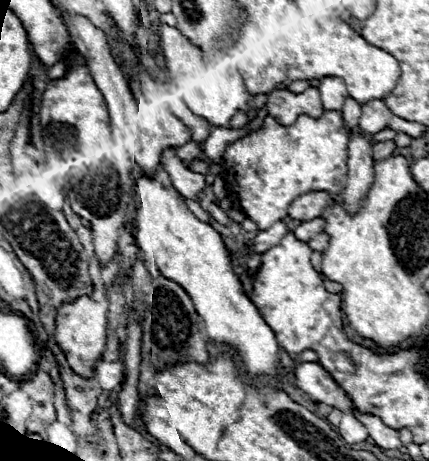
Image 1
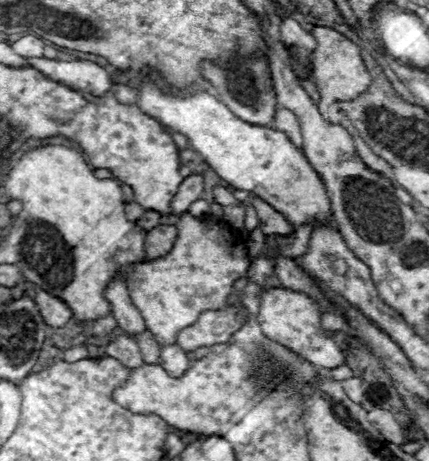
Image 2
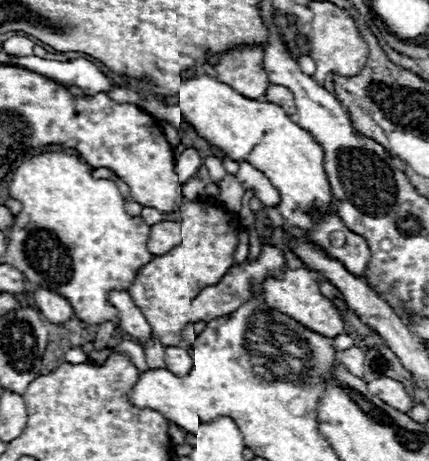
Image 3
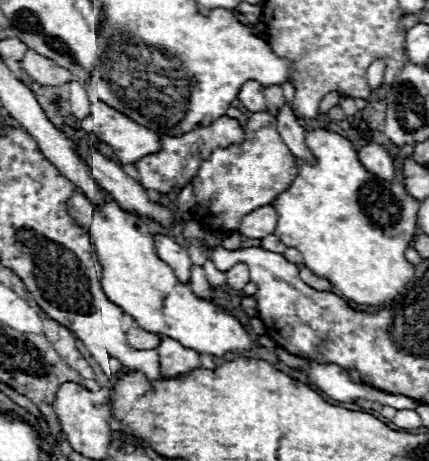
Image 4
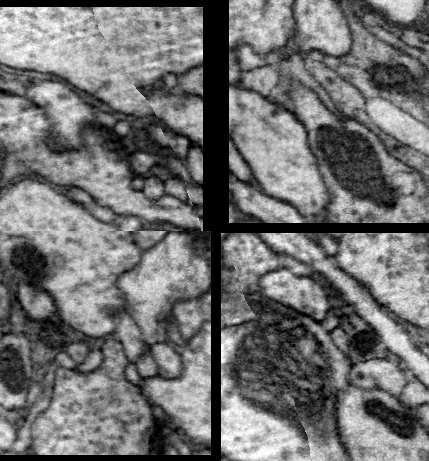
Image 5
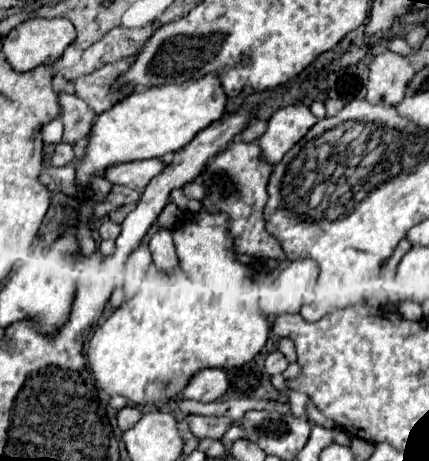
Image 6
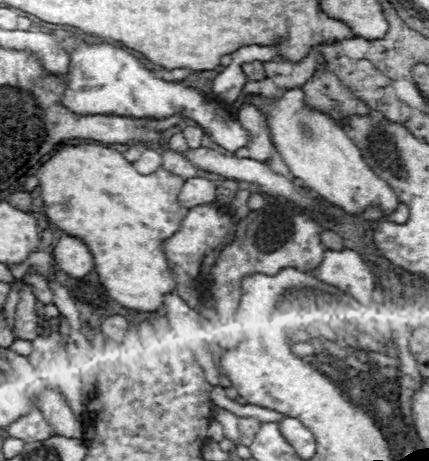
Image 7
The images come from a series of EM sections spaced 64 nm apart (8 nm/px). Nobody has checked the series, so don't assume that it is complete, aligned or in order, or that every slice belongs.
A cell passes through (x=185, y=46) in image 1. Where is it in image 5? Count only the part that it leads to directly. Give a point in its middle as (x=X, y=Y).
(x=308, y=298)

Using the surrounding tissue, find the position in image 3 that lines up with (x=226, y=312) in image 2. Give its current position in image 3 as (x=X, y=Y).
(x=225, y=288)

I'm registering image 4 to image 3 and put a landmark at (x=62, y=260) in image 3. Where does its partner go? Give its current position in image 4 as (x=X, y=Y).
(x=367, y=201)

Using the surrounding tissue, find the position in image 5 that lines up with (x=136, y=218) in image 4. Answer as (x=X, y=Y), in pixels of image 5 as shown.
(x=275, y=199)

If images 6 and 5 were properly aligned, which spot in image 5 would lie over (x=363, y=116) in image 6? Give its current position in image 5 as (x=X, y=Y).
(x=337, y=363)

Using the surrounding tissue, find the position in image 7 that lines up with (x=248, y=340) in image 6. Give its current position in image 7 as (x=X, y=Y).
(x=130, y=290)

